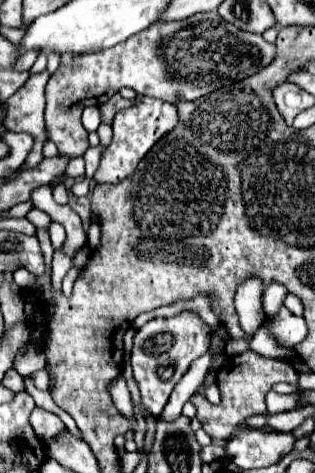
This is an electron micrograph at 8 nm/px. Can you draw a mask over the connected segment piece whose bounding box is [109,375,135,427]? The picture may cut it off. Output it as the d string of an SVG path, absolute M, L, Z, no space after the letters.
M119 375L119 377L115 379L113 385L109 383L109 393L111 393L113 401L115 401L115 407L117 407L127 419L131 419L131 425L135 427L135 419L133 419L133 403L131 403L131 395L129 395L129 389L127 389L127 383L125 383L123 375Z

